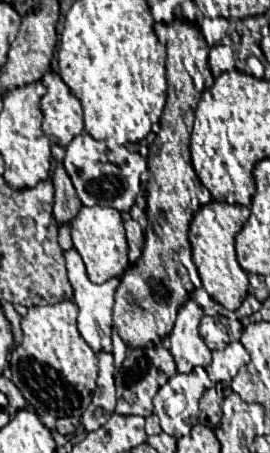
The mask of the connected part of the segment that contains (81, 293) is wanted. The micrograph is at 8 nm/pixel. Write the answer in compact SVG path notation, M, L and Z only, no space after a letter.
M77 250L65 252L65 260L67 260L69 282L73 286L73 300L79 306L77 328L95 354L101 354L101 350L111 352L113 350L113 346L111 346L111 310L113 310L113 292L115 292L119 280L115 278L115 280L109 280L107 284L93 284L85 274L85 266L83 266L83 260Z

